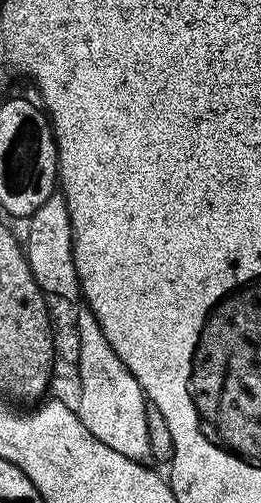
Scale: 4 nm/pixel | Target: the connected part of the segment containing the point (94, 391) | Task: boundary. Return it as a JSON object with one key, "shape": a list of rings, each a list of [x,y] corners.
{"shape":[[[89,311],[77,314],[80,335],[79,373],[83,384],[80,407],[77,411],[80,423],[100,439],[100,443],[128,455],[128,459],[143,463],[151,460],[148,447],[148,415],[146,392],[136,383],[132,371],[124,367],[120,355],[112,351],[112,343],[104,335],[96,315]]]}

